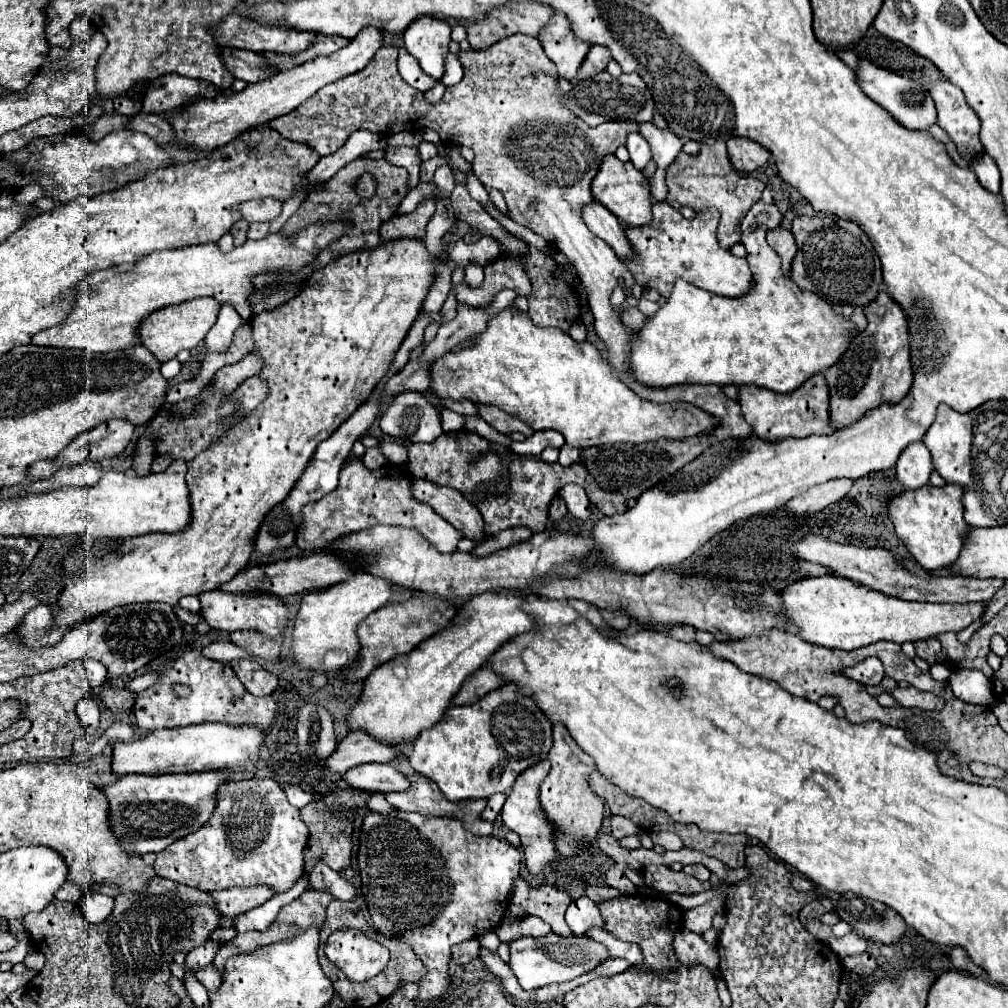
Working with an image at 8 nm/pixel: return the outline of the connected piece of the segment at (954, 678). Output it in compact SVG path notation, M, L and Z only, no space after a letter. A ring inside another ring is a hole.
M955 669L949 677L949 685L951 685L957 699L969 701L971 705L989 707L995 701L991 681L981 671Z

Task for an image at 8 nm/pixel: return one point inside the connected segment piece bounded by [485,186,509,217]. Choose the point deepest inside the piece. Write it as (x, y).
(497, 198)

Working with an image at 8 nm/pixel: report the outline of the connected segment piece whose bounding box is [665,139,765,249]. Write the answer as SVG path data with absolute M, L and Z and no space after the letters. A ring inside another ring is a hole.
M716 139L712 142L704 143L697 155L687 155L681 151L675 157L675 161L667 167L665 179L669 187L669 205L675 209L691 207L693 211L715 207L721 213L719 235L717 235L719 245L723 249L731 249L735 243L741 241L739 225L745 213L751 209L751 205L761 199L765 183L751 175L737 173L728 159L726 142L723 139Z

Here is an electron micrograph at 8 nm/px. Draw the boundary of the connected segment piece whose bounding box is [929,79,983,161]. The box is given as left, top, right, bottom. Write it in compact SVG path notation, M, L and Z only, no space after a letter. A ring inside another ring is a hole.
M937 79L929 83L929 93L937 107L937 125L947 131L951 141L963 159L973 161L983 151L979 141L979 117L967 105L961 89L953 87L947 79Z

